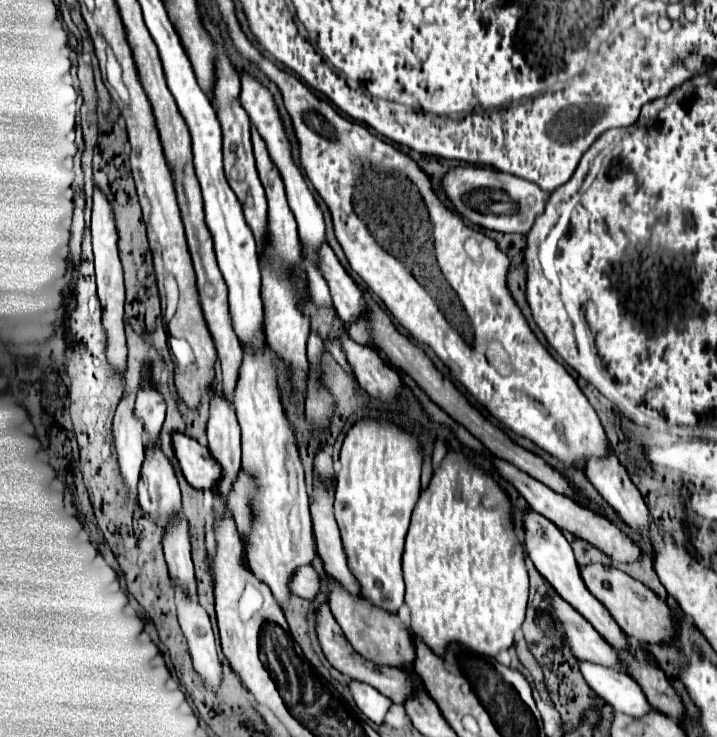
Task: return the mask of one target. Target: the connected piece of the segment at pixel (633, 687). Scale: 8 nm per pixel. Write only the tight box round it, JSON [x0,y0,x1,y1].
[578,662,654,718]

